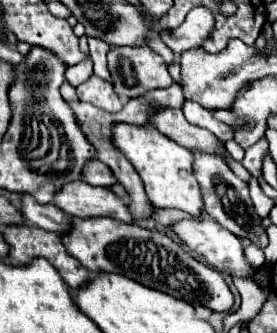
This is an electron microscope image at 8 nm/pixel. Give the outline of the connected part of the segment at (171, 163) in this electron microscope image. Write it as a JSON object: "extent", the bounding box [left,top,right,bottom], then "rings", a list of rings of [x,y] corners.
{"extent":[113,124,203,218],"rings":[[[115,124],[113,136],[117,148],[133,162],[137,174],[145,184],[147,198],[155,208],[177,208],[195,218],[203,214],[203,198],[197,178],[193,176],[193,154],[191,150],[169,140],[155,128],[137,128],[131,124]]]}

